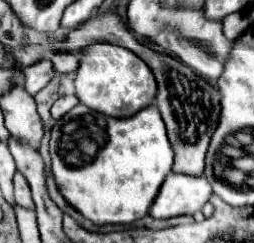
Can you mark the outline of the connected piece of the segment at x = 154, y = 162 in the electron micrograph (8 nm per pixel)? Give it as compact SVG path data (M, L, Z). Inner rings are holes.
M79 103L51 129L49 155L51 173L61 195L95 225L129 225L145 217L173 165L173 149L169 147L165 123L155 105L127 119L105 117L105 125L99 125L97 115ZM83 133L87 133L89 141L97 143L95 157L79 149L79 141L85 137Z

